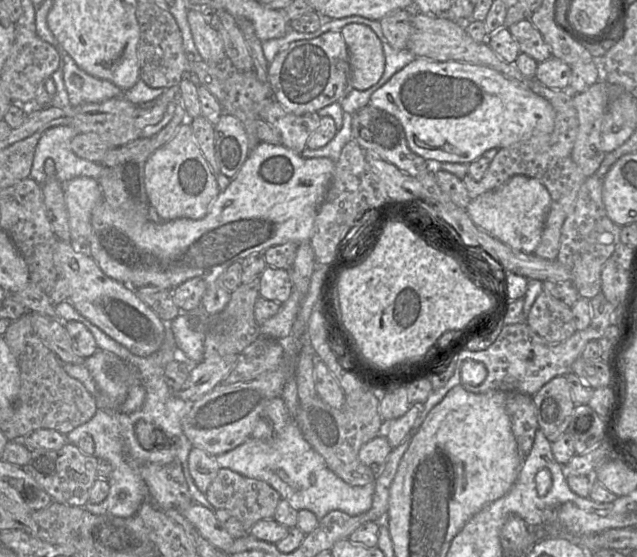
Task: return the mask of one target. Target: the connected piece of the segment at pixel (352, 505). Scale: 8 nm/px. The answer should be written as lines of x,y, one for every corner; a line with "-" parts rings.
294,369
294,375
292,375
288,380
287,382
285,383
283,389
282,389
282,392
281,392
281,395
280,397
283,399
287,409
288,409
288,412
290,413
291,415
291,419
289,421
289,423
286,425
286,427
282,430
282,432
280,432
279,434
277,435
274,435
272,436
272,438
270,440
267,440
267,441
263,441
263,440
259,440
259,439
255,439
255,438
252,438
252,437
249,437
243,444
239,445
238,447
228,451
228,452
225,452
223,454
219,454
217,456
215,456
216,458
216,461
217,463
219,464
219,466
221,468
227,468
229,470
232,470
242,476
245,476
247,478
251,478
251,479
257,479
257,480
261,480
261,481
264,481
266,483
268,483
271,487
273,487
281,496
281,499
283,500
286,500
290,506
296,510
308,510
308,511
311,511
313,512
314,514
316,514
316,516
321,519
323,518
325,515
327,515
329,512
331,511
335,511
335,510
338,510
338,511
342,511
342,512
345,512
349,515
359,515
359,514
362,514
366,511
368,511
371,506
372,506
372,502
373,502
373,495
374,495
374,491
375,491
375,486
374,486
374,483
369,483
367,485
364,485
364,486
352,486
352,485
349,485
348,483
346,483
344,480
342,480
340,477
338,477
333,471
331,471
324,459
322,458
321,455
319,455
312,447
311,445
305,440
305,438
303,437
299,427
297,426
296,422
295,422
295,415
296,415
296,412
297,412
297,409
299,407
299,399
298,399
298,394
297,394
297,382
296,382
296,377
295,377
295,369

